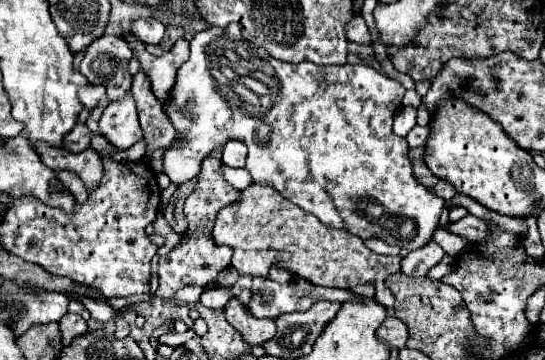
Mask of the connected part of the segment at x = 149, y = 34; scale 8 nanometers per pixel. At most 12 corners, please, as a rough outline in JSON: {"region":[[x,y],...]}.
{"region":[[140,18],[132,24],[144,44],[160,44],[164,24],[156,18]]}

